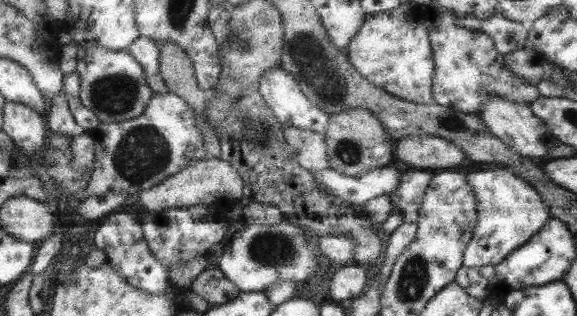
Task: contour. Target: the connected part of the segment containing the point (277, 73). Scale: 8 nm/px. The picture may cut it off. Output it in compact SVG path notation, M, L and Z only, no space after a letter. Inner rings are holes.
M273 67L264 72L260 79L258 91L280 124L314 131L322 135L327 131L331 114L312 104L300 90L295 78L284 72L281 67Z

